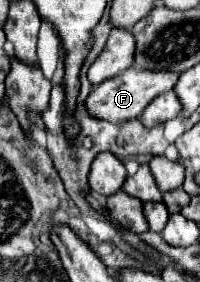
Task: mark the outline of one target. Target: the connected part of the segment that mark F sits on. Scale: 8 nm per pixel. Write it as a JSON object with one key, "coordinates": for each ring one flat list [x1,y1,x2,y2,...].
{"coordinates":[[127,68,125,72,117,74,115,78,105,80,99,86,95,86,85,100,85,108,87,108,89,116,107,120,111,124,135,120,141,116,141,112,147,108,147,104,155,96,171,90,175,86,177,78,179,78,177,72,137,72,137,68]]}

